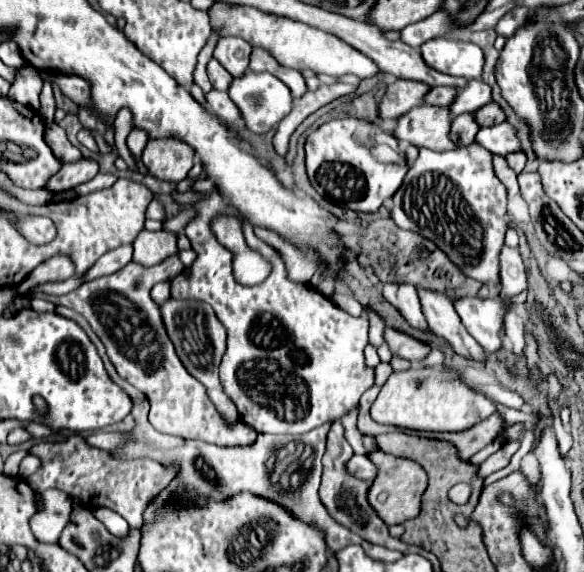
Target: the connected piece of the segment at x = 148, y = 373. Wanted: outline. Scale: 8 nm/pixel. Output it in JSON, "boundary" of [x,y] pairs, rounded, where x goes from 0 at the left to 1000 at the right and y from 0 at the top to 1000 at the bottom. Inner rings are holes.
{"boundary":[[[303,446],[262,467],[245,467],[224,456],[197,481],[180,481],[152,495],[142,495],[135,505],[115,516],[104,519],[77,516],[77,512],[60,512],[60,516],[94,533],[111,533],[118,540],[128,540],[135,551],[142,551],[152,561],[156,575],[176,596],[183,621],[197,638],[200,652],[217,670],[224,670],[228,677],[235,677],[241,687],[252,691],[259,705],[255,736],[265,750],[286,760],[341,767],[373,780],[426,778],[437,771],[440,755],[430,747],[420,747],[420,740],[413,734],[401,743],[389,743],[375,729],[375,722],[368,719],[368,712],[361,708],[351,687],[351,677],[337,670],[307,631],[296,600],[283,582],[272,537],[255,519],[255,509],[265,495],[289,491],[293,484],[307,481],[313,470],[317,467]]]}

